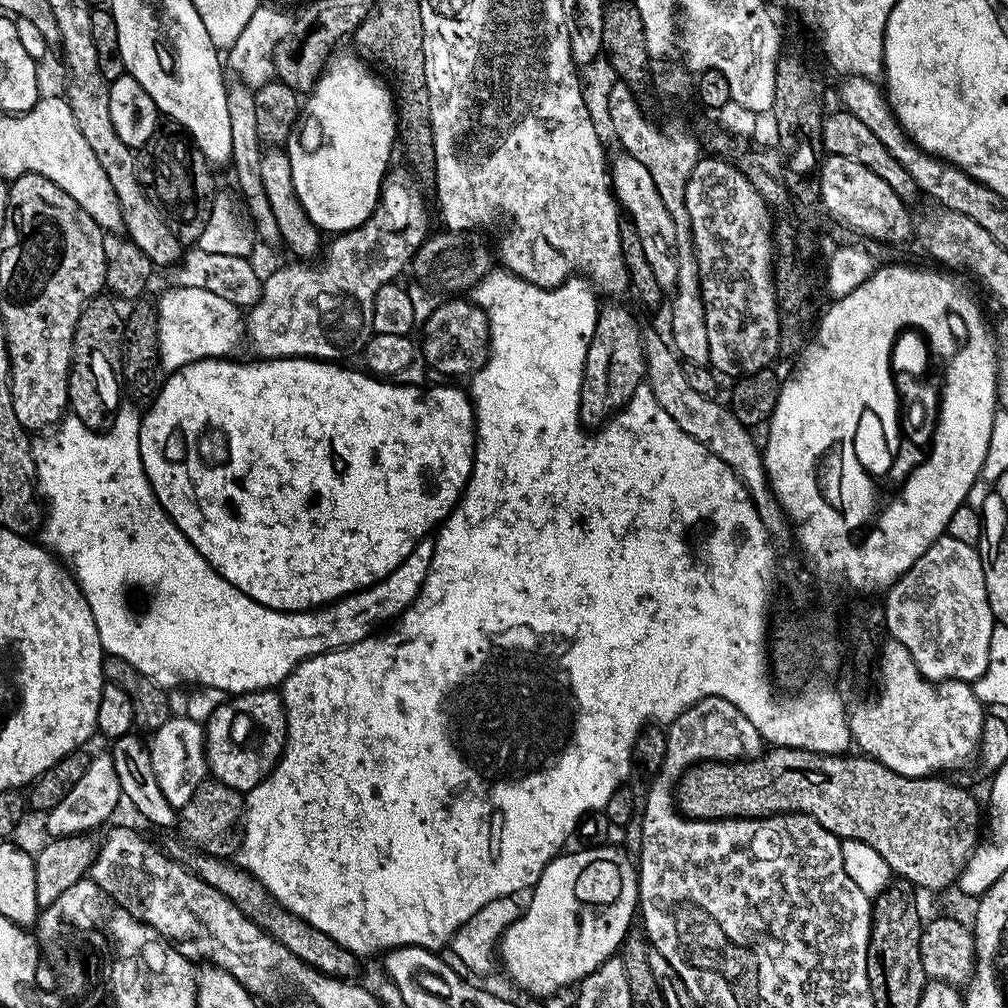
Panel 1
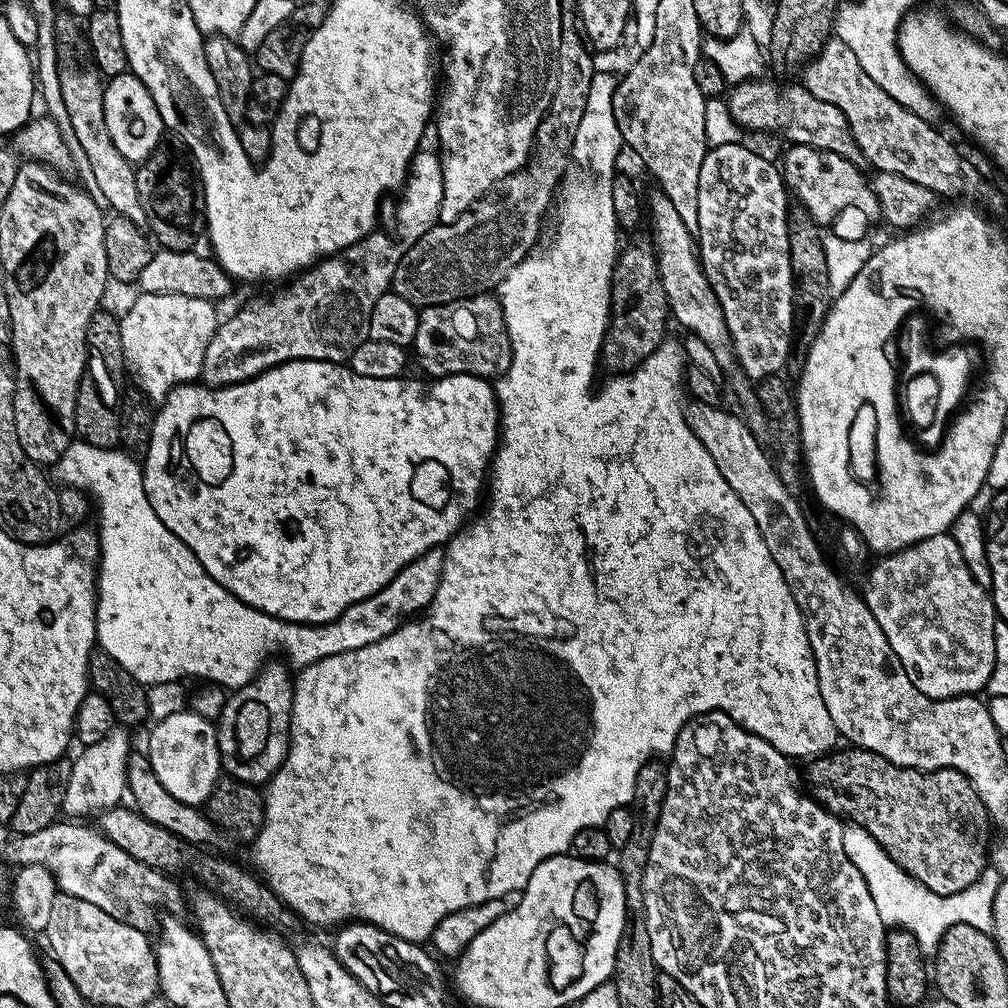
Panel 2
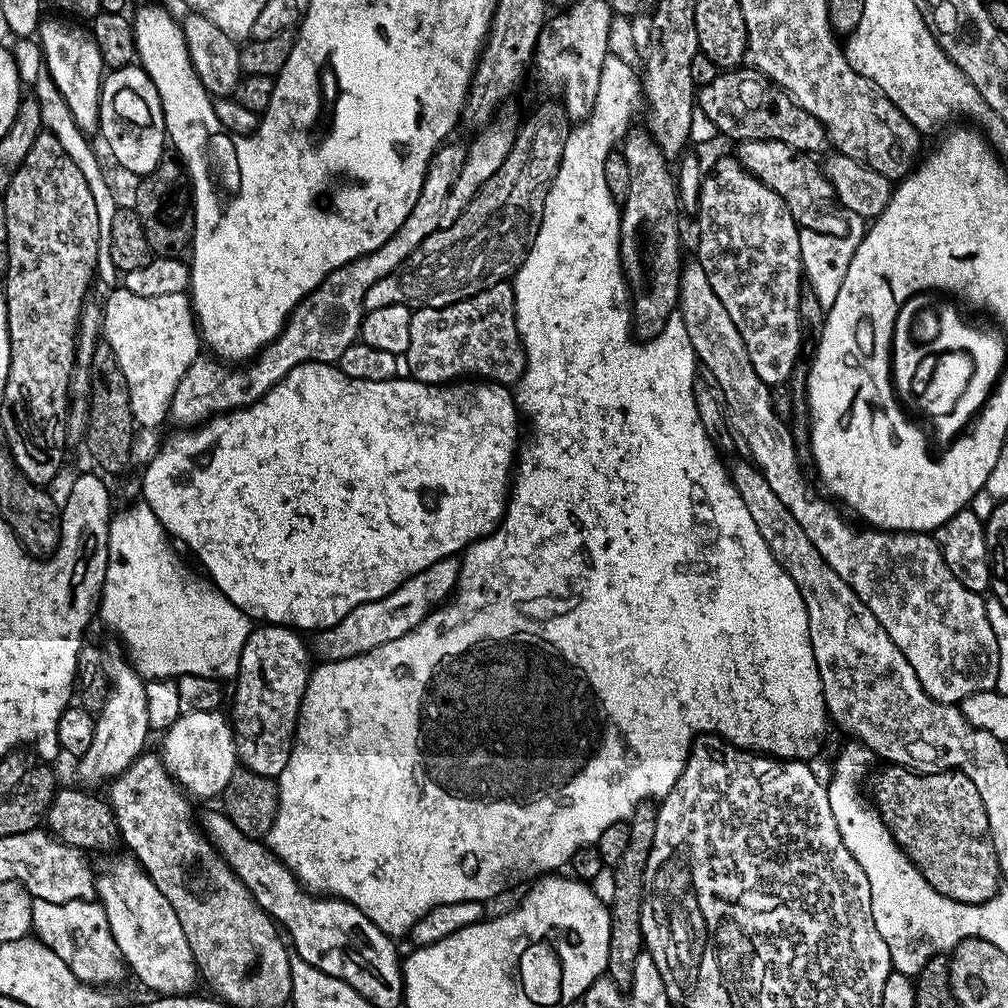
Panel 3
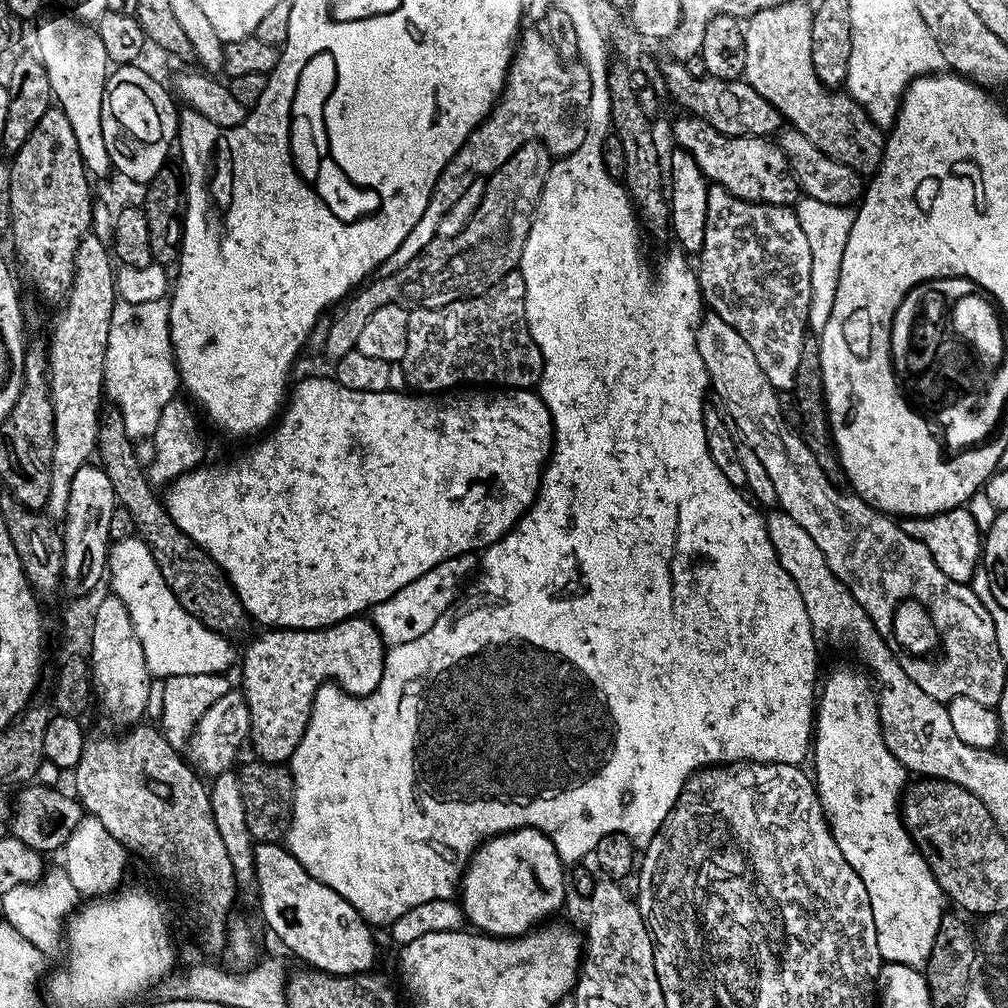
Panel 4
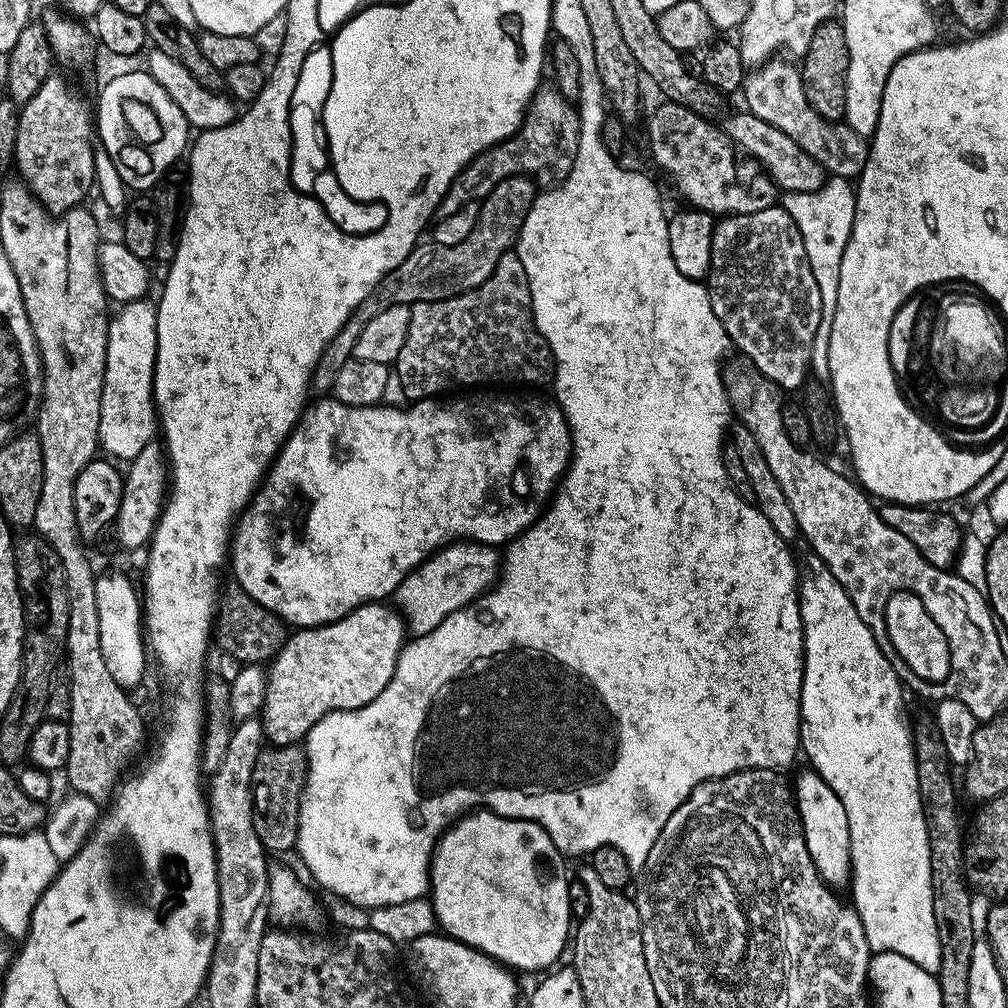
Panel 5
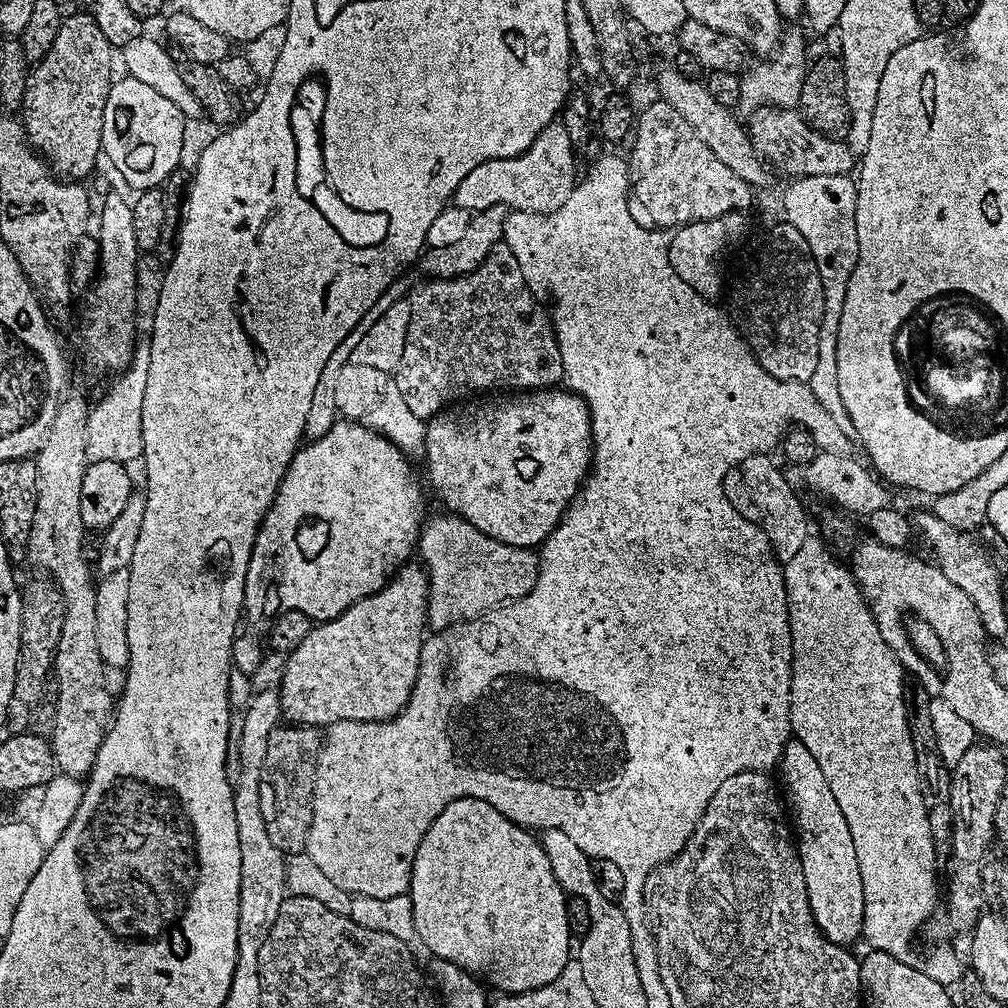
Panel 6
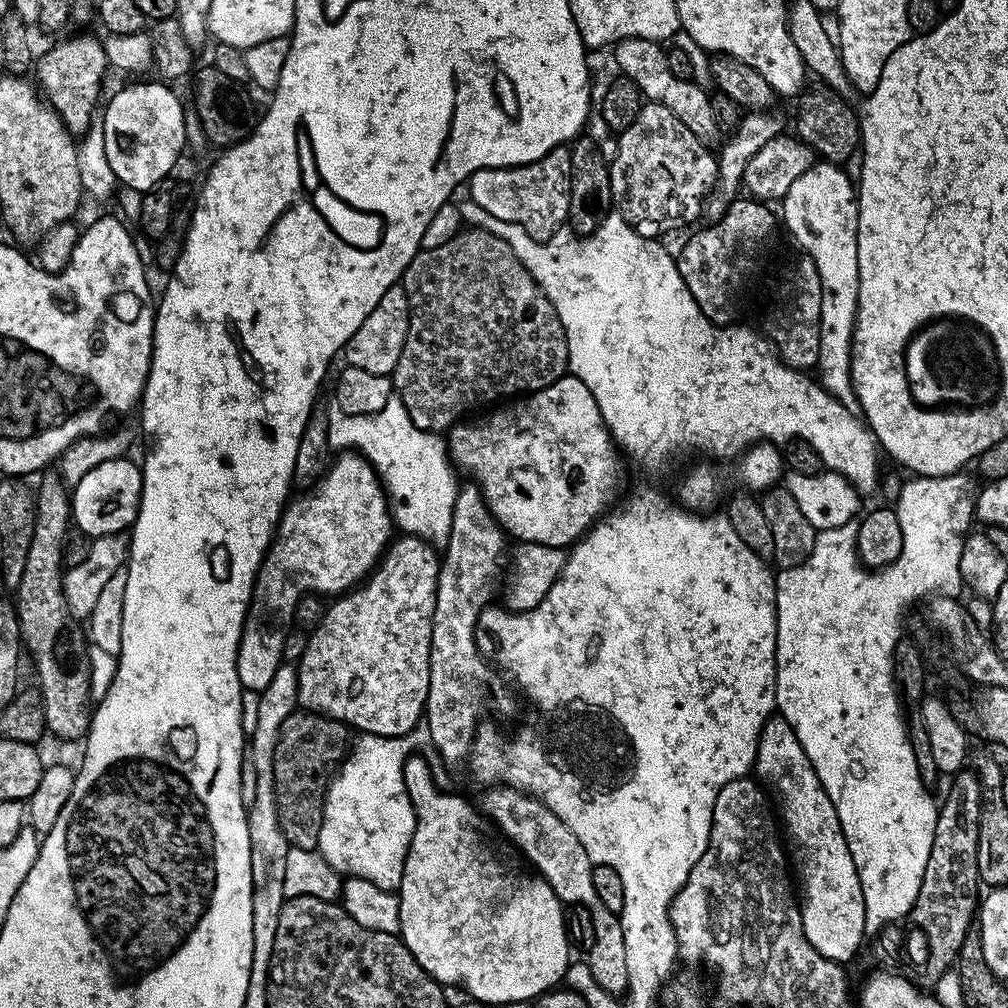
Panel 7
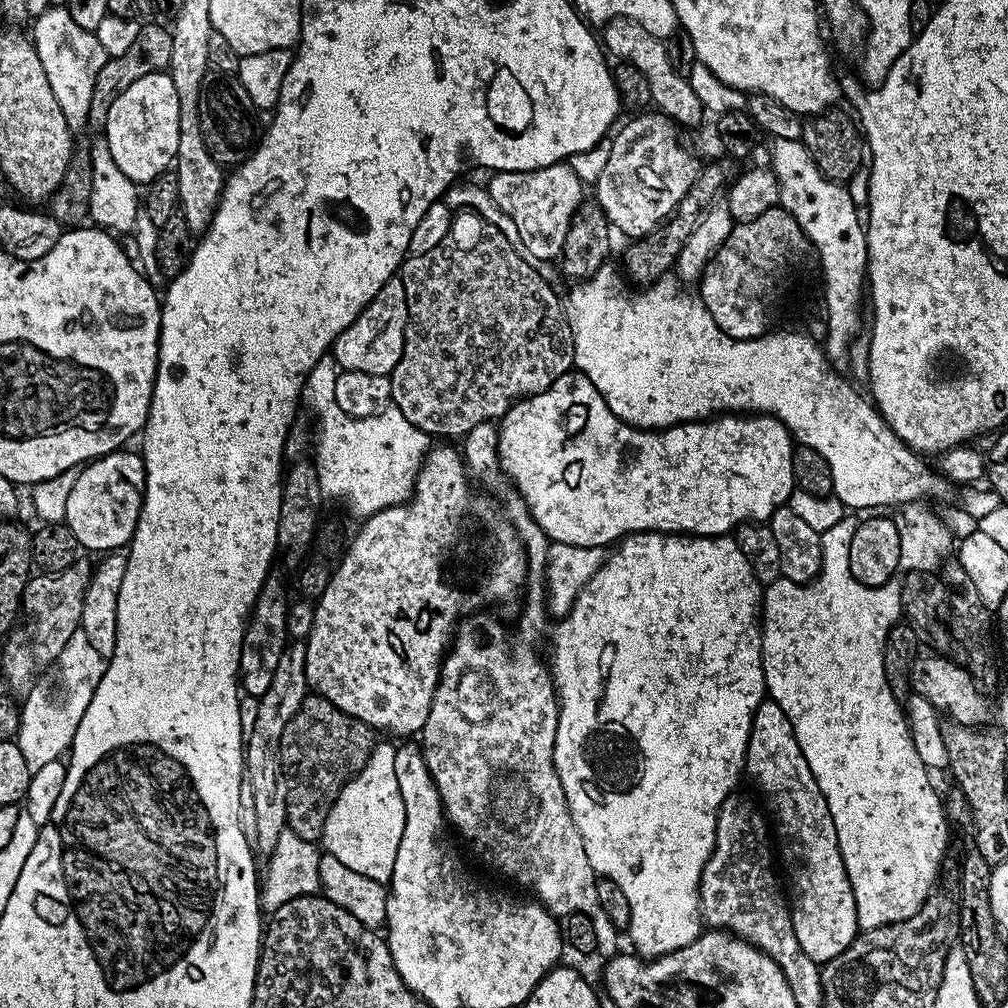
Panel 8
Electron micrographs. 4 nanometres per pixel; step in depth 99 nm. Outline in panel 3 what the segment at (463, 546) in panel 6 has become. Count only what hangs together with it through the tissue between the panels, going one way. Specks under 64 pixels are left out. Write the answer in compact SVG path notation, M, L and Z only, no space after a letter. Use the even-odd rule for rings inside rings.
M447 556L434 566L426 566L409 580L403 580L400 585L386 598L378 598L374 602L366 602L346 618L342 618L334 626L321 628L310 640L310 648L317 661L345 660L351 656L361 656L363 652L374 650L386 642L394 642L394 638L402 638L402 634L410 634L424 619L435 612L456 591L456 583L460 577L460 561L456 556Z

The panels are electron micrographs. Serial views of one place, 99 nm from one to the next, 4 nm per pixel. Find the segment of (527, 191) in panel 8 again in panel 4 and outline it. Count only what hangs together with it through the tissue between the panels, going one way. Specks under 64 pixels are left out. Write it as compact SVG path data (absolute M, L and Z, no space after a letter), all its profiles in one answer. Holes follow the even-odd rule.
M525 27L520 33L516 54L512 65L508 68L508 79L504 82L504 90L500 99L492 107L492 113L462 142L458 154L450 158L446 170L438 174L438 182L434 182L434 190L430 194L430 202L426 202L426 210L422 218L406 234L402 246L386 258L378 269L379 275L389 276L406 262L418 258L432 240L437 239L438 222L470 190L475 180L484 180L506 162L506 158L531 140L539 140L546 145L553 158L563 158L574 154L582 142L586 142L588 133L588 115L590 114L590 94L592 83L588 73L588 65L583 62L565 63L555 52L554 46L545 39L544 33L536 28Z

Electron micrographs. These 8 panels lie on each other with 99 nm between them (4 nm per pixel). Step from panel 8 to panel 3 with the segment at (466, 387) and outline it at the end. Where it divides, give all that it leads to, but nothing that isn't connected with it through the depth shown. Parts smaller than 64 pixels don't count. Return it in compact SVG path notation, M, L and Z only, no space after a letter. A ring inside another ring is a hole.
M505 282L490 286L490 290L482 290L465 300L459 300L453 304L448 304L444 308L417 308L410 318L410 346L406 353L408 360L407 375L418 382L427 384L442 384L459 381L461 378L479 378L484 382L495 382L505 386L514 386L522 378L524 367L526 366L526 354L524 353L524 343L518 334L518 322L516 321L516 290L511 283Z

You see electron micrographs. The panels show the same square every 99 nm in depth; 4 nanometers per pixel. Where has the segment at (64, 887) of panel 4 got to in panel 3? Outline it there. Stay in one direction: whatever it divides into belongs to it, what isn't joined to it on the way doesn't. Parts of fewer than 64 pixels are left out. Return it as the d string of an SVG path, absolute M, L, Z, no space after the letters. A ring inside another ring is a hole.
M36 900L32 905L32 932L43 944L52 948L84 984L116 986L124 972L126 976L124 958L99 903L71 900L65 904L51 904L45 900Z

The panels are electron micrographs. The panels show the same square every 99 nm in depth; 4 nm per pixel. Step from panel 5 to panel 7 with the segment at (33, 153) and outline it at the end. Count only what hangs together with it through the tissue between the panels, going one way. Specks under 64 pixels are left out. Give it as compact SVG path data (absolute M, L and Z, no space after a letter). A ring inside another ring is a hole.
M72 36L61 44L56 44L44 57L39 57L35 65L35 83L45 100L60 115L60 121L73 134L83 134L93 127L92 115L96 112L96 103L100 100L100 79L110 65L104 45L92 36Z

